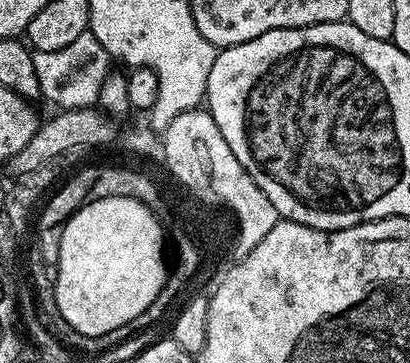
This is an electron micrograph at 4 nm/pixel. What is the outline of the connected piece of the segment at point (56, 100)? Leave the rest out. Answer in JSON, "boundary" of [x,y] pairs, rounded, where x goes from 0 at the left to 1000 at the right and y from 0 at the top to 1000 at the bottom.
{"boundary":[[[222,85],[198,94],[154,138],[80,143],[78,168],[102,267],[149,303],[224,295],[271,193],[268,154]]]}

